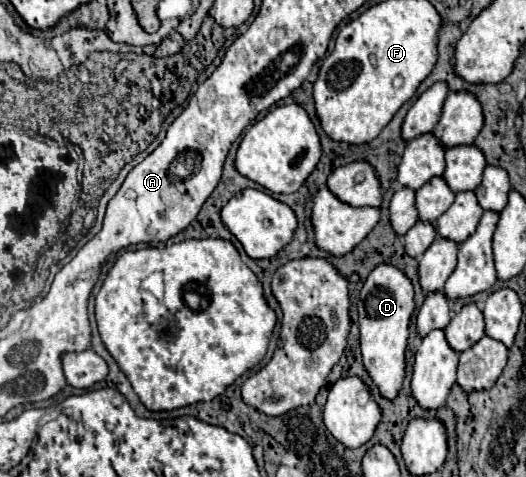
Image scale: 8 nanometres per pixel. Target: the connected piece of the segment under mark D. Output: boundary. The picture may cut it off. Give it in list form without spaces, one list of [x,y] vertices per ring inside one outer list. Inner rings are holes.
[[[378,265],[366,279],[358,301],[362,363],[384,399],[394,401],[404,381],[404,351],[408,323],[414,311],[414,287],[410,279],[392,265]]]

